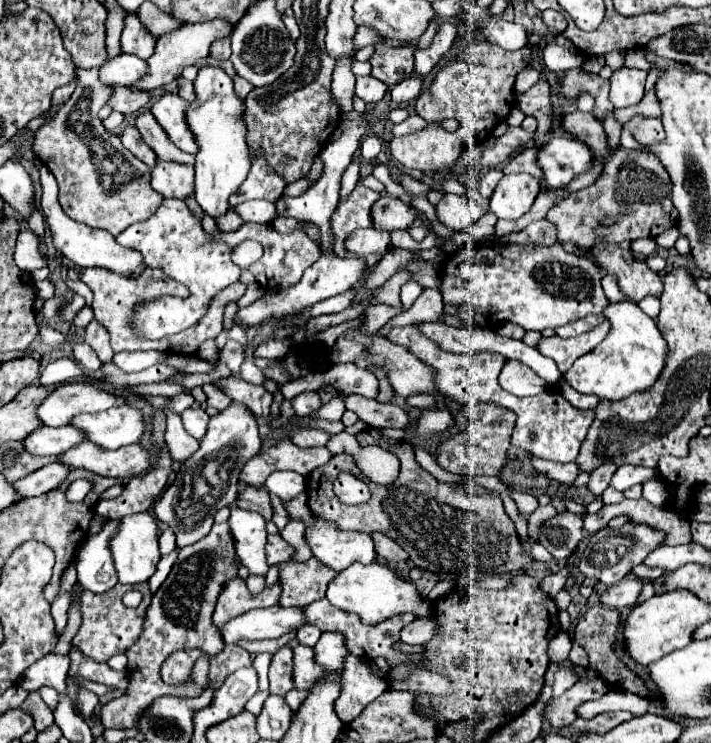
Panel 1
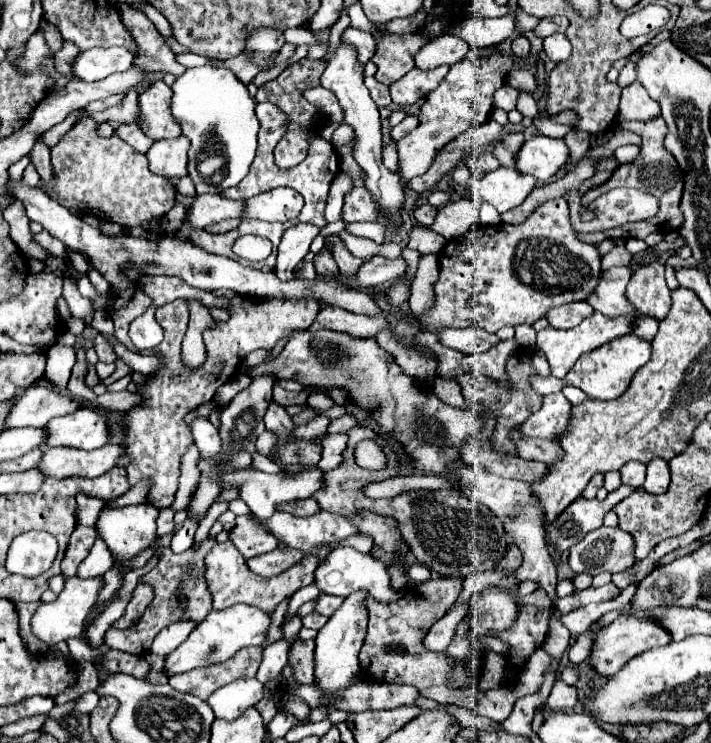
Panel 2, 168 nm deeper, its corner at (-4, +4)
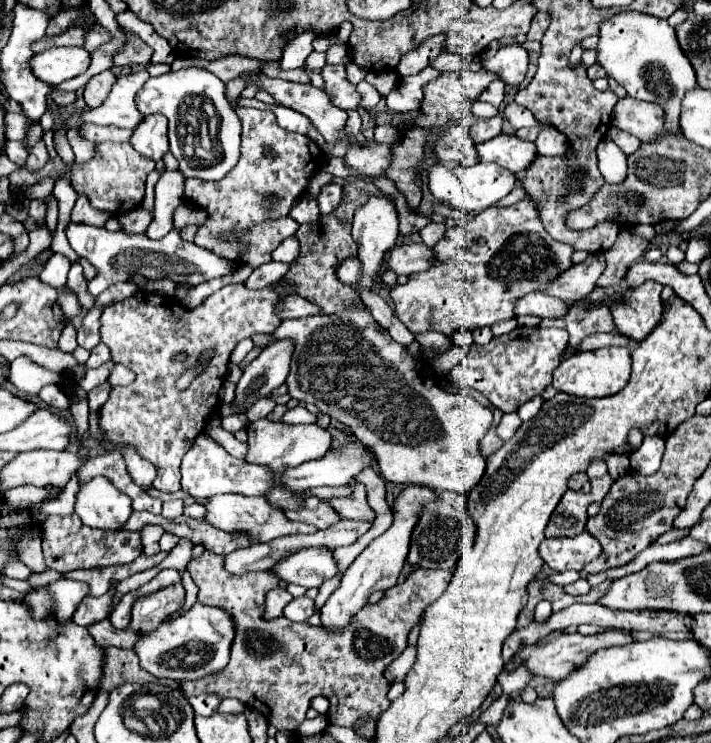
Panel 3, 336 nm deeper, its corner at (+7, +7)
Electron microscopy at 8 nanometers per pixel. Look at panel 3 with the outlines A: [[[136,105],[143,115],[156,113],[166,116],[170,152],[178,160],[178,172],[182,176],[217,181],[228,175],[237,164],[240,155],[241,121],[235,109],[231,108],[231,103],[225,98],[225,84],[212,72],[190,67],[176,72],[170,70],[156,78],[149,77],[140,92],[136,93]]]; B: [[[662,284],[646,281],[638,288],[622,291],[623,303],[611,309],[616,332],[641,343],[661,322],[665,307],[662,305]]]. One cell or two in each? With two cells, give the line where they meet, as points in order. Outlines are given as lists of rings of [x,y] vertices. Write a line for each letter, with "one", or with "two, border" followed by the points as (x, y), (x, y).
A: one
B: one

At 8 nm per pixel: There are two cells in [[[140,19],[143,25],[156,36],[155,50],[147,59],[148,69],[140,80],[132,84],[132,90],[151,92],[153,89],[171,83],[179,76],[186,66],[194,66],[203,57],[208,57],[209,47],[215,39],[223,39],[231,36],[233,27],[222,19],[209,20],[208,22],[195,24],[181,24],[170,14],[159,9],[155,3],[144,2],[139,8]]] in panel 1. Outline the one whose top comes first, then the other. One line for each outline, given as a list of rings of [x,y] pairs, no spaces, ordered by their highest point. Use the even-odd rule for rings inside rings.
[[[149,1],[140,6],[139,16],[143,20],[143,25],[156,37],[163,32],[169,32],[181,27],[181,23],[177,22],[177,19],[174,19],[170,14],[166,14],[155,3]]]
[[[222,19],[209,20],[208,22],[195,24],[181,24],[181,27],[169,32],[163,32],[156,37],[155,50],[151,57],[147,59],[148,69],[140,80],[132,84],[132,90],[151,92],[153,89],[171,83],[179,76],[186,66],[194,66],[203,57],[208,57],[209,47],[215,39],[223,39],[231,36],[232,26]]]

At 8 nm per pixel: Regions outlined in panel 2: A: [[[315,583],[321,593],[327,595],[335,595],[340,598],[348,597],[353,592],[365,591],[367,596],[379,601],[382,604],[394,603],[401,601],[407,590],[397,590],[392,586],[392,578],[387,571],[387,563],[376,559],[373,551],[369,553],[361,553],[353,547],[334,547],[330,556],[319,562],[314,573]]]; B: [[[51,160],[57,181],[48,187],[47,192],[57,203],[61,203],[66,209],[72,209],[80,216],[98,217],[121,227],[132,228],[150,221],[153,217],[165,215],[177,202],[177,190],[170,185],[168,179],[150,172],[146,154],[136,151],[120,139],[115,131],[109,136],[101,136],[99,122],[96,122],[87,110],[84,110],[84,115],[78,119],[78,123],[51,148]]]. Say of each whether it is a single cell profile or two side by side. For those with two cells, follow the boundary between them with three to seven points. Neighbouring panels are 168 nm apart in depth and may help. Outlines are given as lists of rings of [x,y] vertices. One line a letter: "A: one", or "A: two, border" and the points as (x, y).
A: one
B: one

